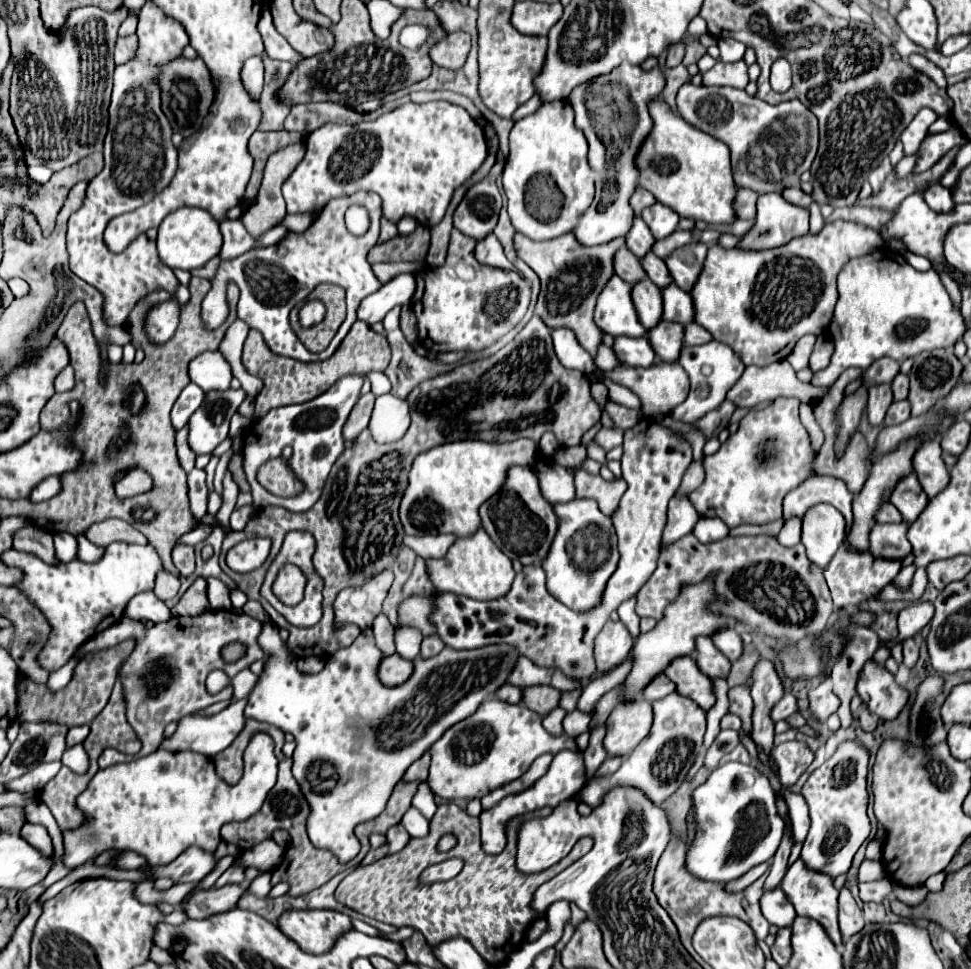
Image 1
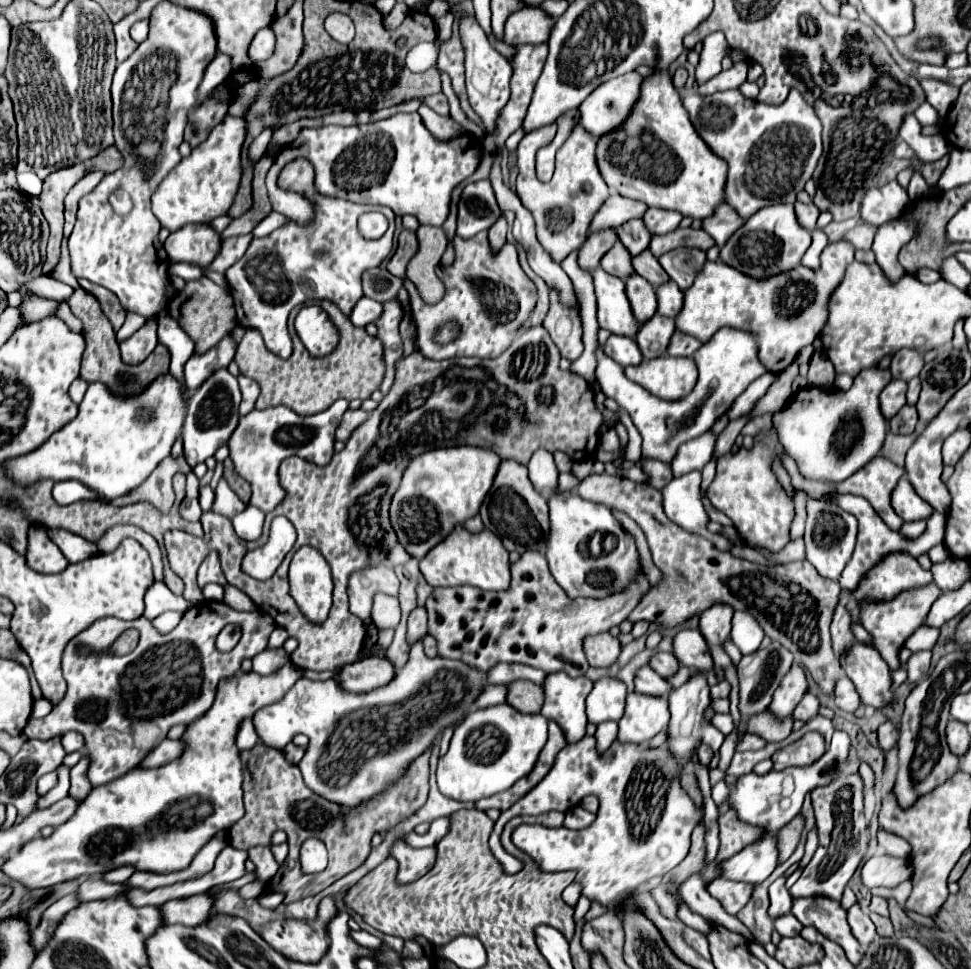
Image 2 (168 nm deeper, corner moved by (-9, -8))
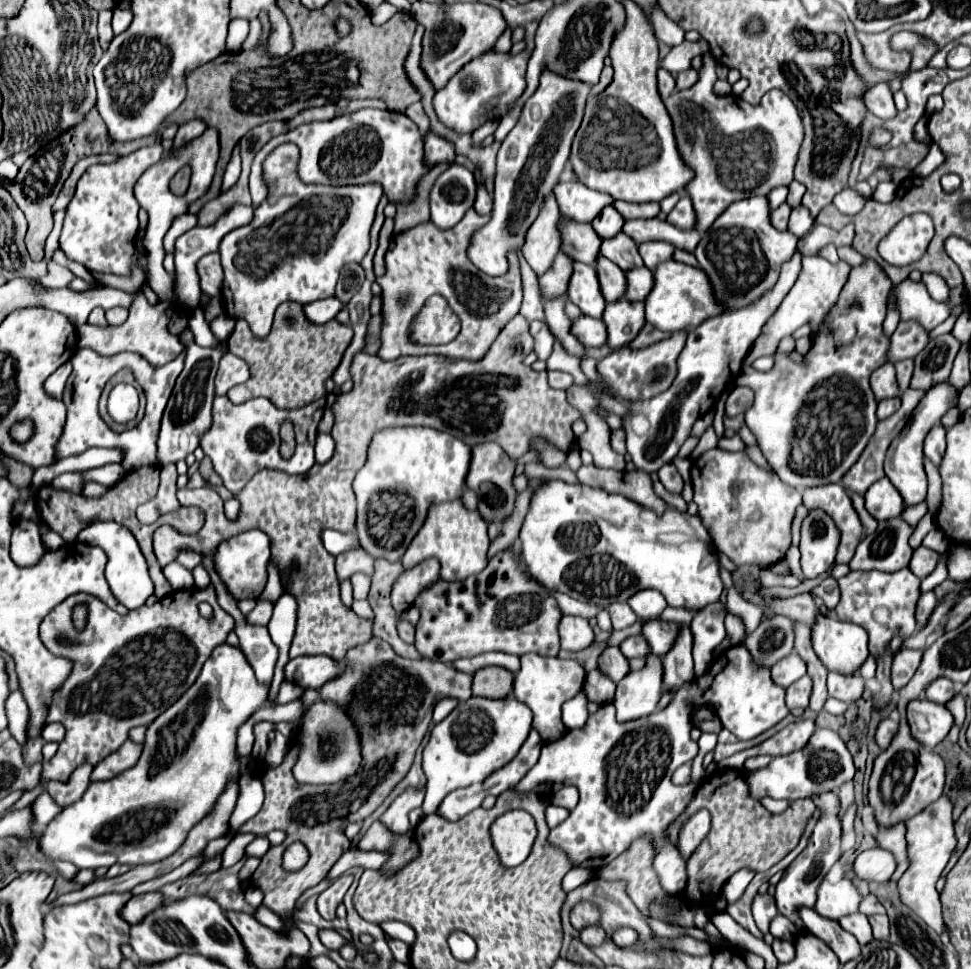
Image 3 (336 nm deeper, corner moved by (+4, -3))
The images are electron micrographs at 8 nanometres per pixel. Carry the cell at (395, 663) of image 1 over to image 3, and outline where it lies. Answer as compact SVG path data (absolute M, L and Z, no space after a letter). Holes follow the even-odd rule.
M325 655L295 657L285 665L285 681L293 681L303 689L319 689L323 683L345 671L345 663L337 663Z

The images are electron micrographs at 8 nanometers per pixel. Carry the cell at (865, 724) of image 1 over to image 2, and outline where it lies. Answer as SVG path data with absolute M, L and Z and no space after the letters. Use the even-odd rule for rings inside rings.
M886 722L884 726L880 726L878 730L878 742L880 742L880 748L884 748L886 752L896 744L896 738L898 738L898 730L894 728L892 722Z

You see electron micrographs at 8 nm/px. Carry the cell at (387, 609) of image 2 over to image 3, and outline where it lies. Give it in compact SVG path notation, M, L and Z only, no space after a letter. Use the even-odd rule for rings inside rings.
M353 573L353 575L351 575L351 583L353 583L355 599L367 599L369 585L371 585L369 575L365 575L365 573Z

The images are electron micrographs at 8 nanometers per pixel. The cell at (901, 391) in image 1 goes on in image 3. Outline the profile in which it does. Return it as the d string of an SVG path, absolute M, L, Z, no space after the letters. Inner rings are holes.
M903 359L903 361L895 361L895 369L897 369L897 381L899 381L899 389L905 391L909 387L911 375L913 375L913 359Z

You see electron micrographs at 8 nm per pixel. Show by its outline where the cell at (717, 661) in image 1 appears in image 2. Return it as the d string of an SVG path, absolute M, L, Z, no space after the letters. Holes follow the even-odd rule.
M680 630L674 638L674 654L680 664L702 672L710 672L714 666L708 644L700 630Z

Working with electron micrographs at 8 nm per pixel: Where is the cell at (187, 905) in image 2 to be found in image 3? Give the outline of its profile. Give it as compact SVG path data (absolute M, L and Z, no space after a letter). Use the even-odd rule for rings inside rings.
M145 893L145 895L137 895L131 897L125 907L121 909L121 917L129 923L135 925L141 919L145 919L145 915L149 915L151 909L159 907L163 903L163 897L157 897L157 893Z

